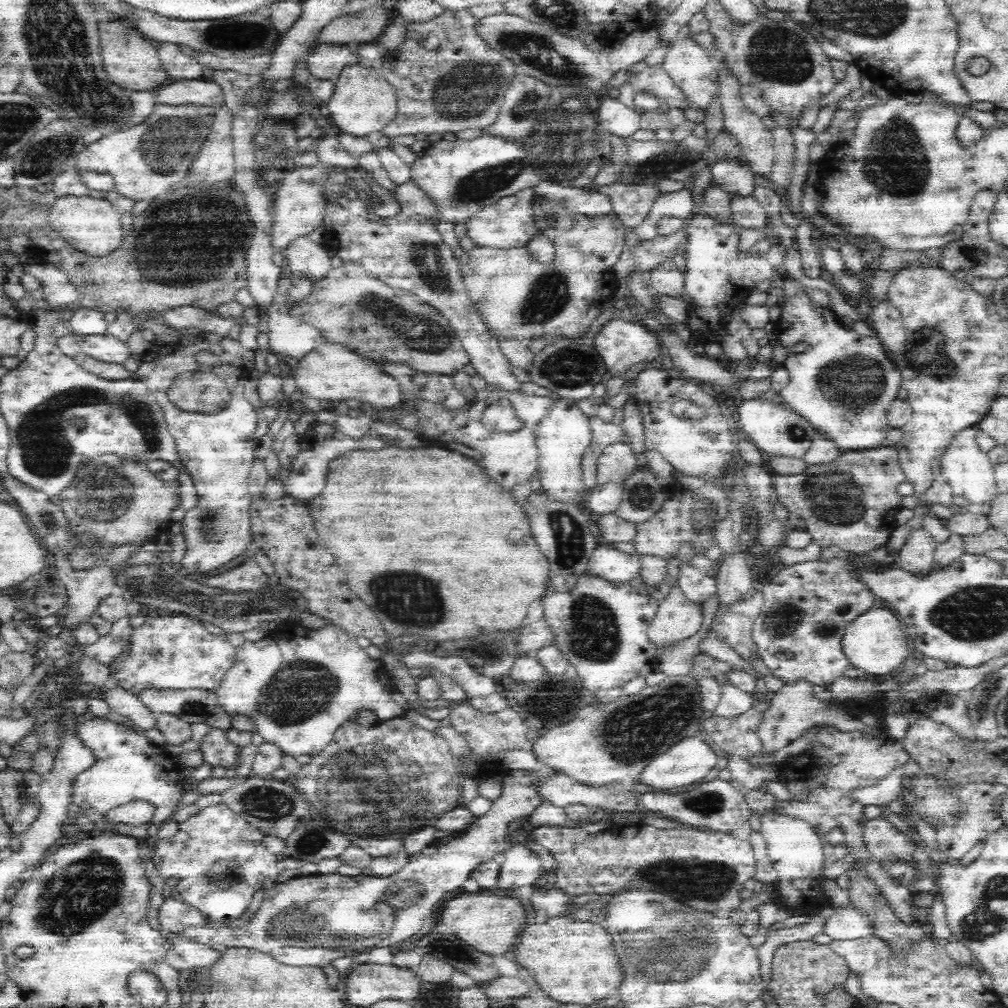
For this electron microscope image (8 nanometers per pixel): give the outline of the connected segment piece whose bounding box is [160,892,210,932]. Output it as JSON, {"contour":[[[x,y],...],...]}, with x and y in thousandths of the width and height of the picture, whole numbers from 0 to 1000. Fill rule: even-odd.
{"contour":[[[163,887],[163,897],[159,899],[159,915],[165,925],[183,925],[188,919],[206,919],[206,911],[200,909],[194,901],[187,899],[181,893],[169,891]]]}

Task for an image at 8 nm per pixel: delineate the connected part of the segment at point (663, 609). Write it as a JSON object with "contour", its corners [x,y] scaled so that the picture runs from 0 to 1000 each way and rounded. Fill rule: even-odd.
{"contour":[[[669,581],[665,591],[655,597],[651,613],[643,619],[641,633],[651,645],[667,643],[694,625],[696,611],[696,603],[685,599]]]}

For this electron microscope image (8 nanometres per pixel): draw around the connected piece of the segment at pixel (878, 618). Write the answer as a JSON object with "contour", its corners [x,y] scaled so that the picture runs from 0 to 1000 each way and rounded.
{"contour":[[[865,603],[861,605],[859,609],[855,609],[851,615],[843,617],[843,621],[839,621],[839,627],[835,631],[835,647],[837,651],[841,653],[845,665],[855,665],[855,669],[859,671],[877,671],[877,669],[889,669],[893,665],[893,661],[899,661],[895,659],[901,651],[901,645],[905,645],[905,639],[901,635],[901,631],[897,629],[897,621],[895,617],[883,607],[883,605],[877,605],[877,603]]]}

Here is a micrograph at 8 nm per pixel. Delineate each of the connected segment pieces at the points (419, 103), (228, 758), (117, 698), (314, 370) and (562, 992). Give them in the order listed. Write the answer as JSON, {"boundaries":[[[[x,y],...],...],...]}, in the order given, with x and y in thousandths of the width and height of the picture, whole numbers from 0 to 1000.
{"boundaries":[[[[466,10],[458,12],[440,12],[423,24],[405,26],[403,40],[391,52],[381,56],[379,75],[391,87],[395,99],[393,117],[381,125],[377,131],[383,137],[393,135],[413,135],[413,133],[442,133],[442,131],[458,131],[458,129],[486,129],[494,121],[496,107],[506,89],[506,83],[514,77],[512,62],[502,58],[498,52],[486,48],[474,34],[476,20],[466,14]]],[[[210,722],[202,734],[198,734],[198,746],[204,754],[204,758],[208,760],[222,760],[226,762],[234,762],[234,758],[238,756],[238,740],[232,738],[226,732],[226,726],[218,724],[218,722]]],[[[107,683],[101,685],[101,692],[109,698],[109,702],[119,708],[125,710],[129,714],[133,714],[139,722],[143,722],[143,726],[153,722],[153,708],[147,704],[147,700],[143,700],[135,688],[127,687],[125,683]]],[[[321,341],[313,349],[302,353],[296,359],[296,367],[292,371],[292,381],[294,389],[300,389],[308,395],[313,397],[323,397],[323,399],[343,399],[347,395],[361,397],[369,401],[371,407],[381,407],[381,405],[393,405],[399,403],[399,387],[395,379],[387,373],[381,373],[375,365],[367,363],[359,353],[351,351],[343,343],[335,341]]],[[[565,907],[552,909],[538,917],[522,917],[508,944],[512,954],[530,966],[536,982],[552,994],[587,996],[611,984],[617,972],[617,960],[601,921],[571,913]]]]}

